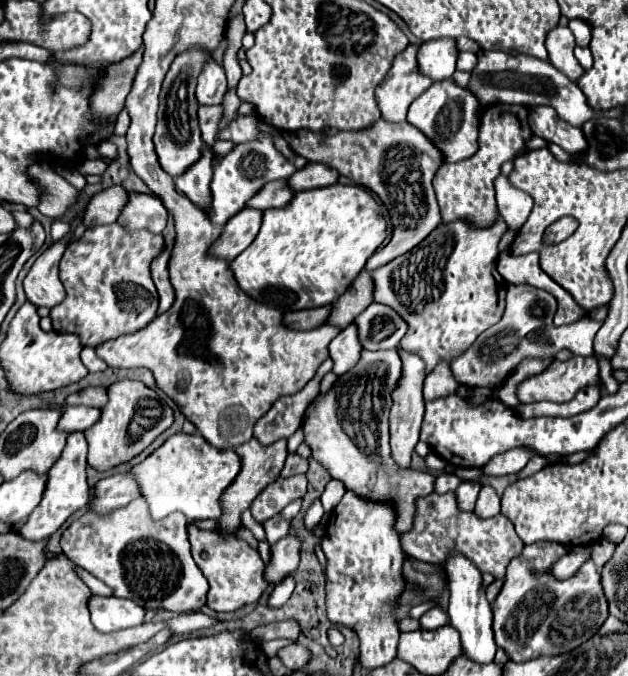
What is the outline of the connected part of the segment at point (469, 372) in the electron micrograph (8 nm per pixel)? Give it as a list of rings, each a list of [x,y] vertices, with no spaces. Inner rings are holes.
[[[507,285],[507,307],[503,319],[487,329],[469,351],[457,355],[455,361],[451,361],[451,371],[455,379],[461,385],[469,387],[497,389],[523,357],[555,357],[561,349],[569,349],[573,355],[583,357],[593,355],[593,339],[603,323],[585,315],[585,319],[581,321],[555,327],[555,311],[557,299],[551,293],[535,289],[531,285]]]

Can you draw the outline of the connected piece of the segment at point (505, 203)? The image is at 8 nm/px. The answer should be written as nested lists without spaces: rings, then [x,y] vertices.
[[[499,175],[495,180],[495,199],[497,209],[503,215],[507,227],[513,233],[517,233],[531,213],[533,199],[525,191],[519,191],[517,187],[513,187],[504,175]]]

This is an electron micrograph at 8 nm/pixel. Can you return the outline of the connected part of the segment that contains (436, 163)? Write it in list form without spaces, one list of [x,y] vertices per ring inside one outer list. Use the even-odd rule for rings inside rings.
[[[379,119],[375,127],[367,129],[369,131],[355,133],[339,131],[335,135],[295,131],[287,133],[287,141],[297,155],[303,155],[307,161],[325,163],[337,169],[355,185],[361,185],[377,193],[379,199],[389,207],[389,215],[393,219],[393,237],[383,249],[377,249],[365,265],[367,271],[375,271],[391,259],[411,251],[441,223],[441,213],[431,179],[445,161],[443,153],[407,121],[387,123],[385,119]]]

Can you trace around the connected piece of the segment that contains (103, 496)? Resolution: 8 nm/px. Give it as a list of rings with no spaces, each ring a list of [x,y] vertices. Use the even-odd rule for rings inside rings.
[[[131,471],[101,479],[93,489],[95,489],[95,497],[89,507],[97,513],[115,511],[139,497],[139,485]]]

